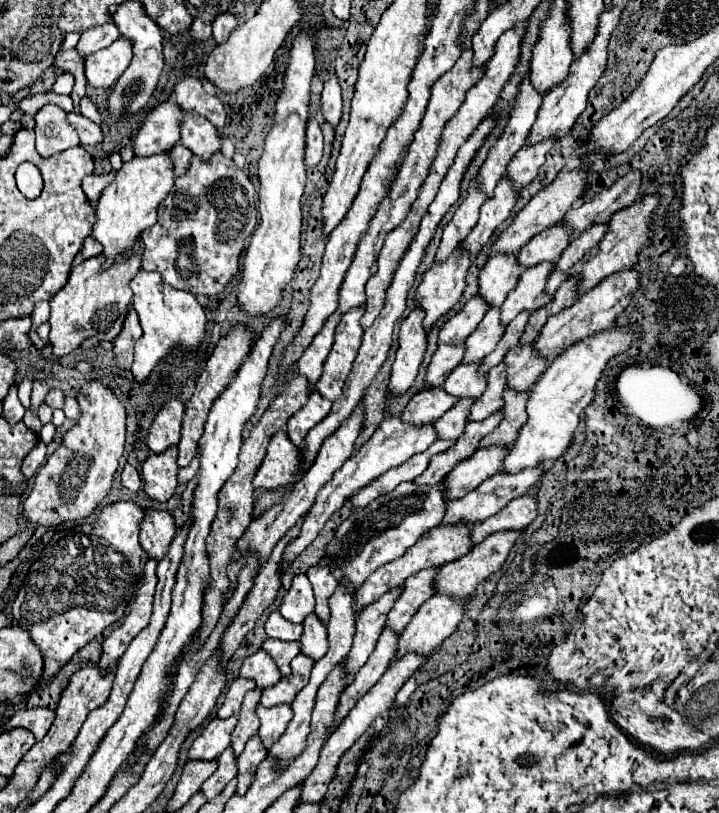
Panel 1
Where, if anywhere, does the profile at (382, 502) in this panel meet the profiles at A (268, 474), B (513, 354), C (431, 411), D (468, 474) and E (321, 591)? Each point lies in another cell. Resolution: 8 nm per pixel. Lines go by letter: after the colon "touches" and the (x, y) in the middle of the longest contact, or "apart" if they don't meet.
A: apart
B: apart
C: apart
D: touches (442, 492)
E: touches (330, 572)

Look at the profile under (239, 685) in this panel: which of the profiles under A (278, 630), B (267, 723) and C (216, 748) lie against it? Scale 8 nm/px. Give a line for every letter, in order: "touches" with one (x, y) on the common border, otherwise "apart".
A: apart
B: apart
C: touches (226, 717)

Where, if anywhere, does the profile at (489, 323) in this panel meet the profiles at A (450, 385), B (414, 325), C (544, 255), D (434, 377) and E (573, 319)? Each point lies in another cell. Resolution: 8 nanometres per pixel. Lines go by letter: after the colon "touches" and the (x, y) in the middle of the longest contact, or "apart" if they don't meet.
A: touches (470, 362)
B: apart
C: apart
D: touches (462, 353)
E: apart

